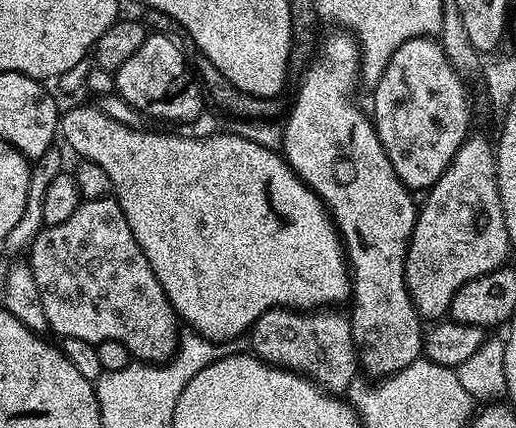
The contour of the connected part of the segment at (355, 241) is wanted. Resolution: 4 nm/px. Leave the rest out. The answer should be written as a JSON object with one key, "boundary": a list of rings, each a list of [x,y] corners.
{"boundary":[[[333,32],[329,39],[322,41],[316,47],[311,61],[308,63],[309,71],[305,74],[305,79],[301,82],[301,87],[297,90],[297,99],[293,102],[293,107],[289,110],[289,119],[283,122],[284,143],[283,157],[288,162],[291,169],[296,172],[297,177],[305,183],[309,189],[317,193],[318,198],[325,203],[328,213],[333,219],[334,226],[337,227],[338,234],[341,235],[342,243],[345,247],[347,261],[351,271],[351,298],[353,302],[353,314],[351,313],[351,325],[353,327],[353,343],[357,345],[357,356],[364,373],[369,376],[388,376],[399,373],[401,369],[407,368],[411,363],[420,359],[423,354],[423,325],[416,308],[413,307],[413,297],[409,295],[409,289],[405,283],[405,251],[409,249],[409,238],[413,235],[413,226],[417,223],[418,203],[413,203],[414,195],[408,186],[404,186],[395,172],[391,168],[391,160],[383,148],[383,144],[377,135],[377,129],[373,127],[372,117],[365,114],[353,103],[353,85],[359,82],[359,71],[361,68],[361,52],[352,34],[348,32]]]}

